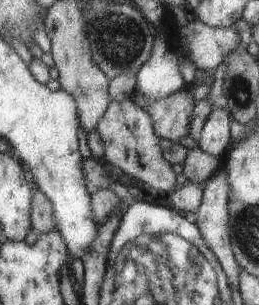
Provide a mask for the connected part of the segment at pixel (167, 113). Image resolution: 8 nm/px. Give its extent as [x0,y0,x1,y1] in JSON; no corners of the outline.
[131,89,195,143]

